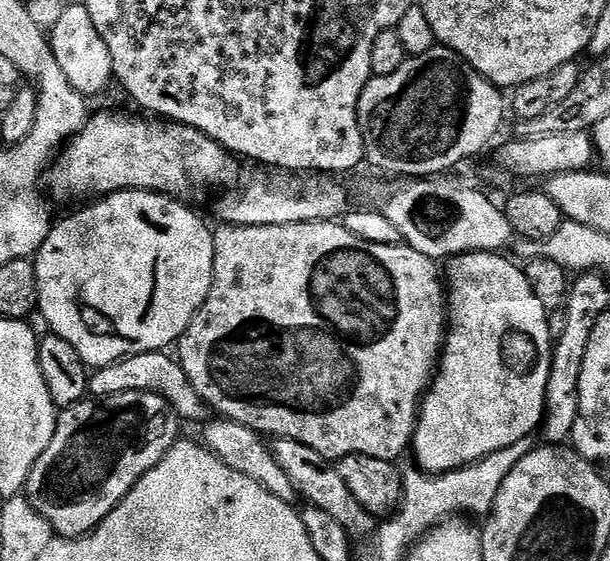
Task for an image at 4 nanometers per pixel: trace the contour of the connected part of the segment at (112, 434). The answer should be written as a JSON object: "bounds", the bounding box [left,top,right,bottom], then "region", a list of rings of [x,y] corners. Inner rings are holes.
{"bounds":[26,392,182,538],"region":[[[127,392],[99,398],[85,398],[72,408],[65,408],[56,417],[54,438],[42,450],[42,458],[34,462],[26,495],[28,501],[50,522],[53,533],[60,538],[86,536],[93,532],[114,511],[126,494],[181,439],[182,421],[166,398],[149,392]]]}

